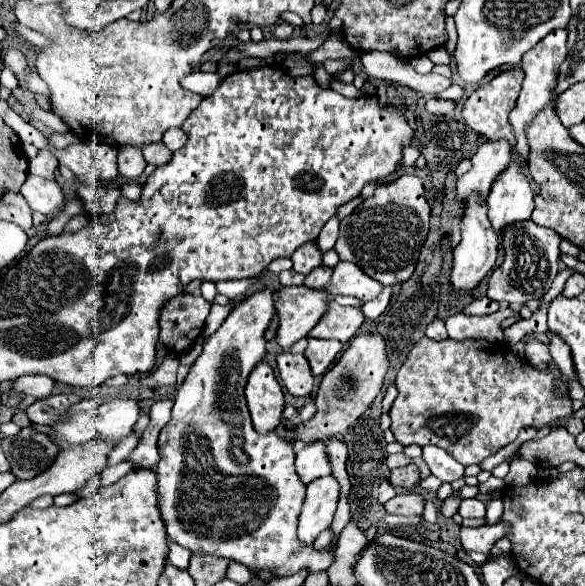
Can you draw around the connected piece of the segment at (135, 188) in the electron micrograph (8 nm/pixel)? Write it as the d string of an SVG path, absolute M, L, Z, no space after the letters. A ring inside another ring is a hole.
M128 182L128 184L122 184L120 186L122 190L122 196L128 198L128 200L140 200L140 192L142 192L142 186L138 182Z

